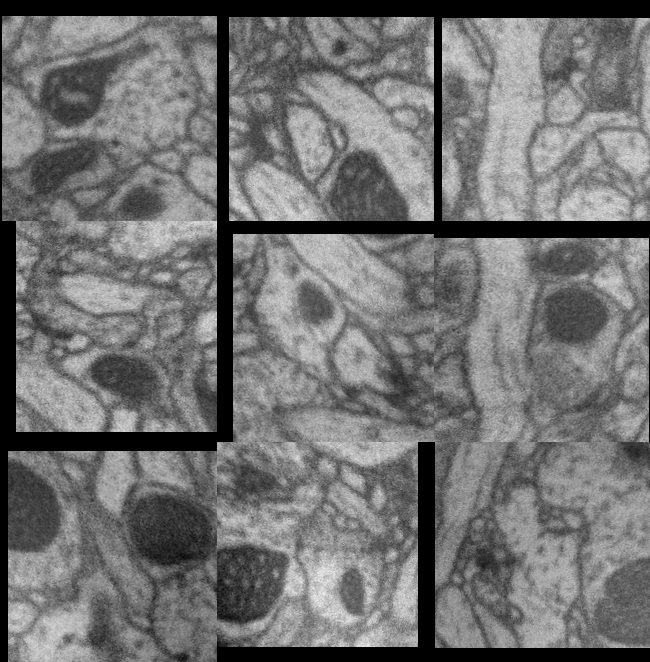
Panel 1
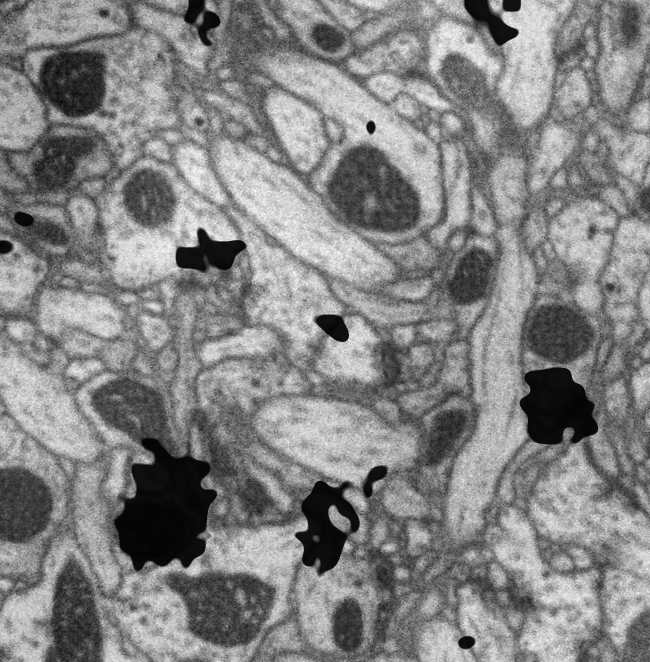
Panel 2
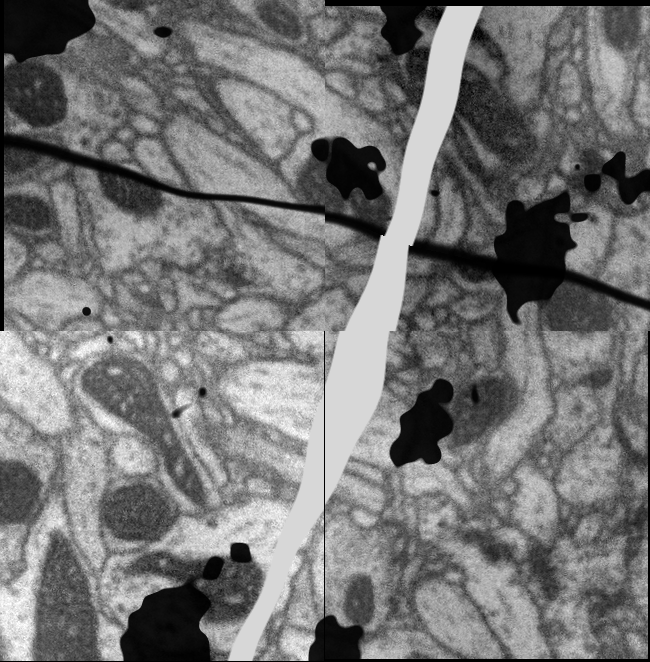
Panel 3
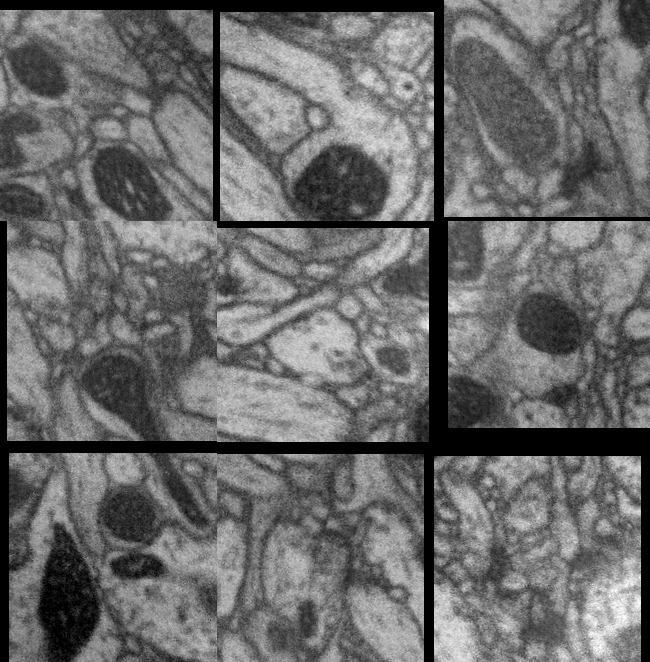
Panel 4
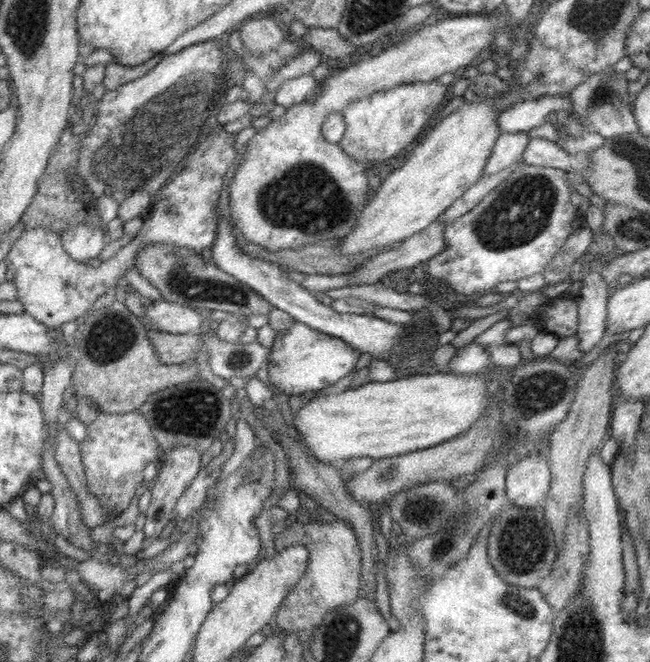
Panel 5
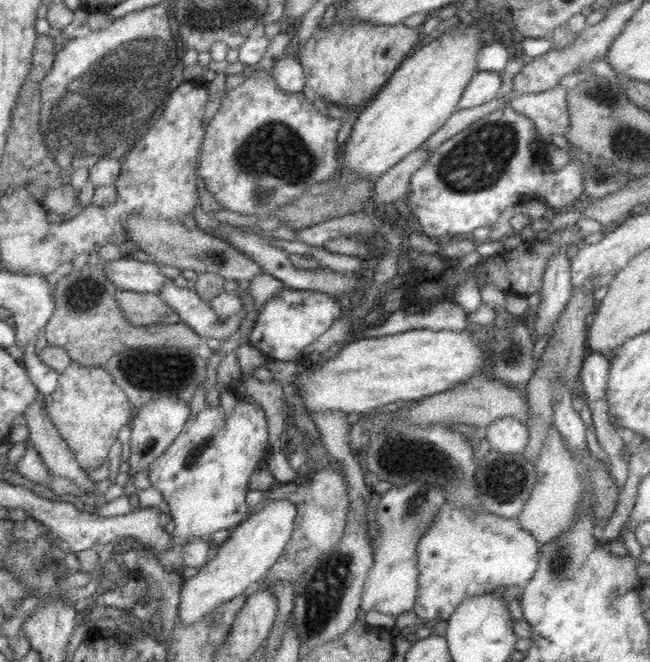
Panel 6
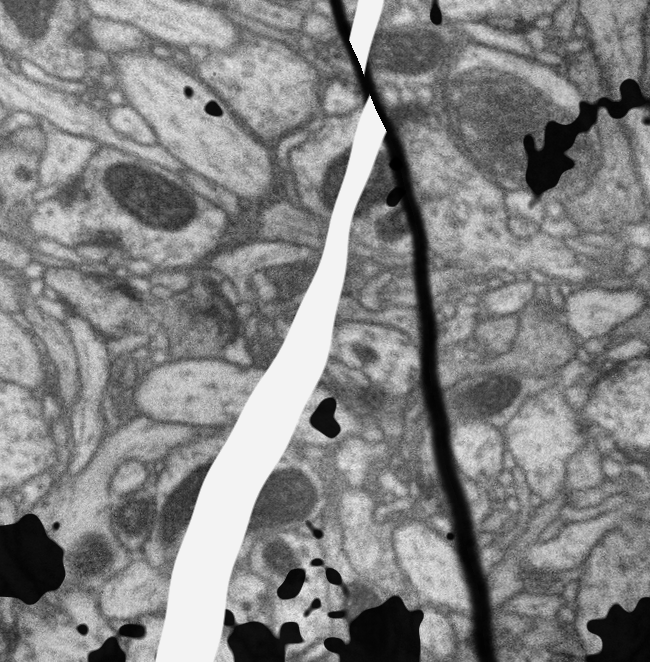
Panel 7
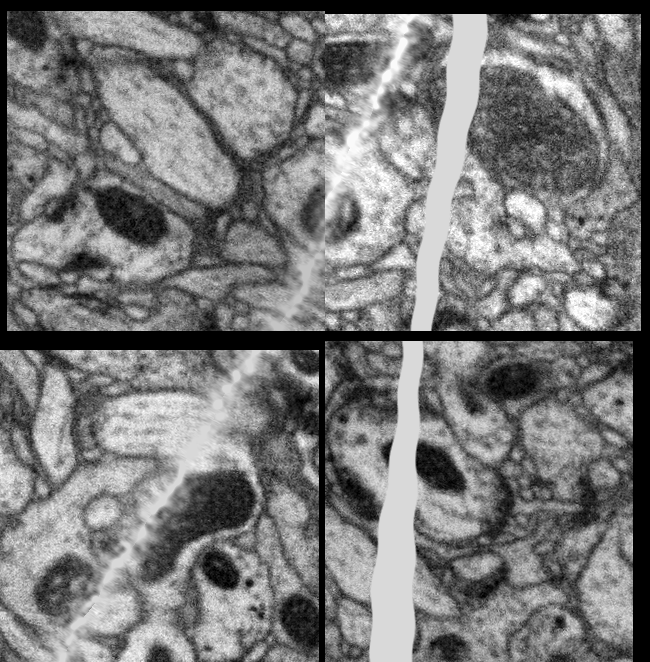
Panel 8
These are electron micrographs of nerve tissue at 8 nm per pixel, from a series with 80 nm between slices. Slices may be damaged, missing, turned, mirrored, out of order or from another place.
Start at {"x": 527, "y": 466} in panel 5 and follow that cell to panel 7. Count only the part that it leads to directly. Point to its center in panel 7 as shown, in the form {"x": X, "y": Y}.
{"x": 129, "y": 477}

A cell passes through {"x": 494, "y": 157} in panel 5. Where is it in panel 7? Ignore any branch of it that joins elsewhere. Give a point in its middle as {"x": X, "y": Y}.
{"x": 124, "y": 119}

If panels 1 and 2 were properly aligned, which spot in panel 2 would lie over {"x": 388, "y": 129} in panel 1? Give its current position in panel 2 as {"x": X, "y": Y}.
{"x": 389, "y": 122}

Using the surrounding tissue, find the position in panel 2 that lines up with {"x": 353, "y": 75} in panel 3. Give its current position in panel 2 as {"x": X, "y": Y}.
{"x": 390, "y": 80}

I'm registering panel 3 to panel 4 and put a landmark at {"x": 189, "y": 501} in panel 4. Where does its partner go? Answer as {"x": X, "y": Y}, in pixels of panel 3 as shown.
{"x": 198, "y": 490}

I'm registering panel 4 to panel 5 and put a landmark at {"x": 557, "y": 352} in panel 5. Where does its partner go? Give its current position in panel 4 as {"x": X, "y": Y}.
{"x": 102, "y": 338}

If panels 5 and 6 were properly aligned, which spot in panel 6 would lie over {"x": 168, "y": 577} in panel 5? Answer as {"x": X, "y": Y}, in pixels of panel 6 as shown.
{"x": 145, "y": 539}

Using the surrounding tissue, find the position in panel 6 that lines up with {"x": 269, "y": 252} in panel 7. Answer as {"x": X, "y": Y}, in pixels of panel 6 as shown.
{"x": 367, "y": 221}

